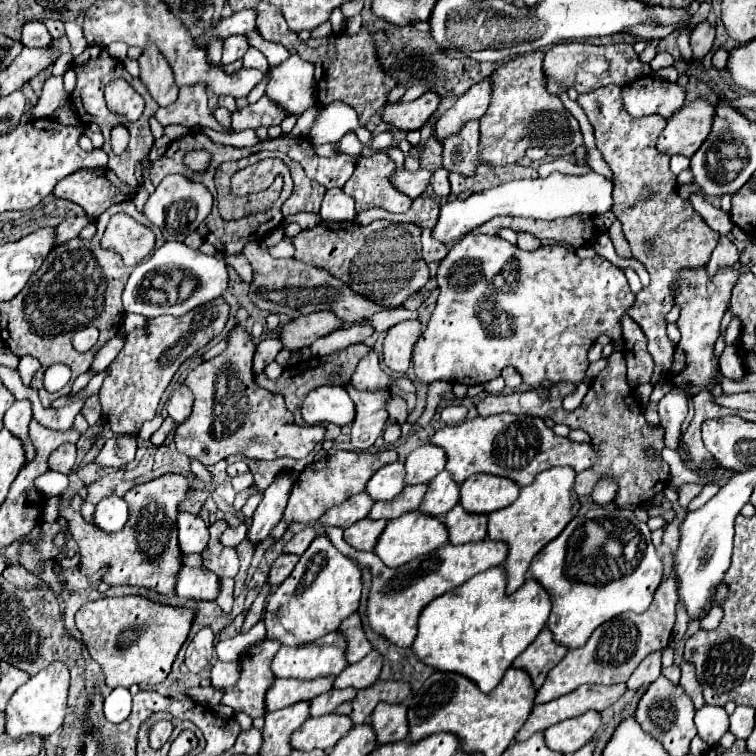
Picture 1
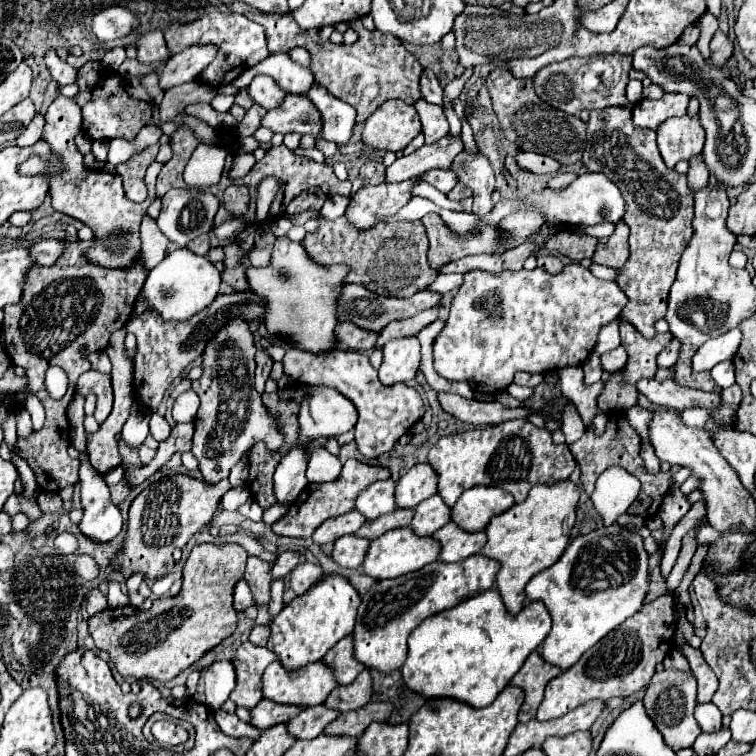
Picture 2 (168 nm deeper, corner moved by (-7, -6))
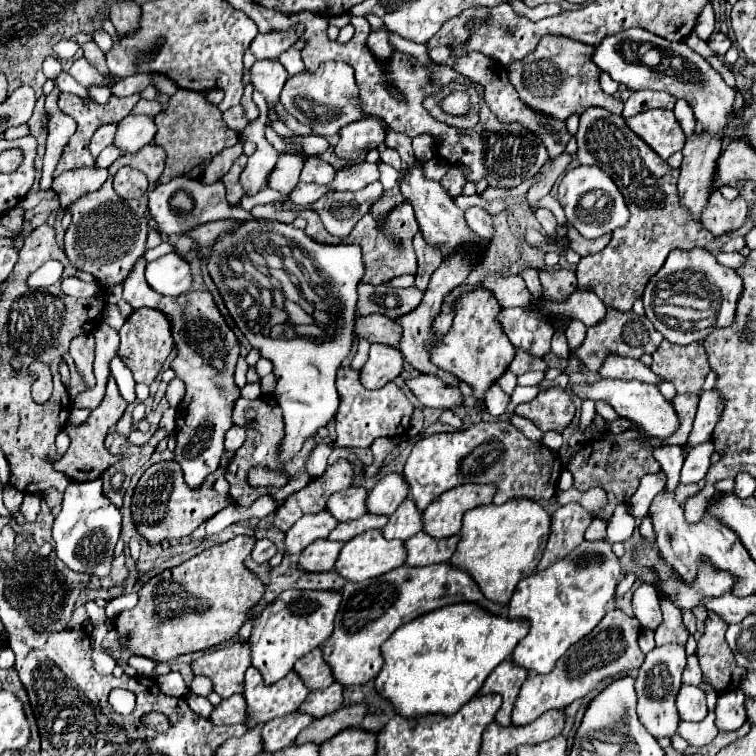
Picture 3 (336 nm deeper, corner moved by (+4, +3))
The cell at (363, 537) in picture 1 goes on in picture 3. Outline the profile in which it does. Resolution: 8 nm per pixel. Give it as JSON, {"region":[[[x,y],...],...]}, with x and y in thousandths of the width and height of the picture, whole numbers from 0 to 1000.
{"region":[[[431,712],[413,717],[394,735],[394,754],[397,757],[434,757],[434,754],[439,754],[452,722],[455,722],[455,717],[439,717]]]}

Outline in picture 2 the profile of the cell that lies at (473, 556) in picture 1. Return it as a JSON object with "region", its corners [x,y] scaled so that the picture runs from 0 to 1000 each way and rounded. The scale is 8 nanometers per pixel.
{"region":[[[623,734],[607,745],[573,742],[554,755],[499,769],[485,787],[480,787],[472,824],[470,824],[470,869],[488,885],[517,890],[538,872],[538,843],[567,813],[604,800],[607,795],[649,779],[660,742],[642,734]]]}

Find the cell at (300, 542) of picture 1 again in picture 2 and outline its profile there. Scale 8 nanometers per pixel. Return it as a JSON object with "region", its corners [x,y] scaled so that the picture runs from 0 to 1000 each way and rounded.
{"region":[[[374,729],[374,731],[369,731],[364,747],[358,750],[358,769],[380,763],[393,745],[396,745],[396,729]]]}

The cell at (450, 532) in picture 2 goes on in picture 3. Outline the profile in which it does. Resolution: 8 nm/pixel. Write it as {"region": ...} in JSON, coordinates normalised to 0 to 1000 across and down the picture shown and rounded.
{"region":[[[553,704],[550,709],[545,709],[542,714],[534,717],[537,725],[537,749],[569,749],[569,746],[582,746],[582,743],[593,743],[603,728],[606,720],[606,709],[595,709],[587,714],[577,714],[561,704]]]}

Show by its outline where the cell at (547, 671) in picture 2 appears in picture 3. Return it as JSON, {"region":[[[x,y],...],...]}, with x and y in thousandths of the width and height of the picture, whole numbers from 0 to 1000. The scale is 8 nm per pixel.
{"region":[[[667,873],[643,897],[643,902],[635,910],[632,921],[643,921],[643,918],[661,918],[664,921],[664,934],[656,942],[656,950],[653,950],[656,958],[661,958],[661,960],[675,958],[677,934],[680,934],[680,926],[685,923],[685,913],[690,907],[690,902],[696,899],[696,894],[698,894],[698,889],[680,881],[675,873]]]}

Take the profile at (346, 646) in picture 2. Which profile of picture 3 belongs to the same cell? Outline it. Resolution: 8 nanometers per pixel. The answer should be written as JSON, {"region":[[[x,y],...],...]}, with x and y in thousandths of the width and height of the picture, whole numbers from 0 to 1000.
{"region":[[[418,857],[418,860],[407,862],[402,870],[397,870],[389,881],[389,889],[399,897],[399,902],[407,913],[426,913],[442,902],[442,894],[439,894],[434,878],[426,873],[423,857]]]}

